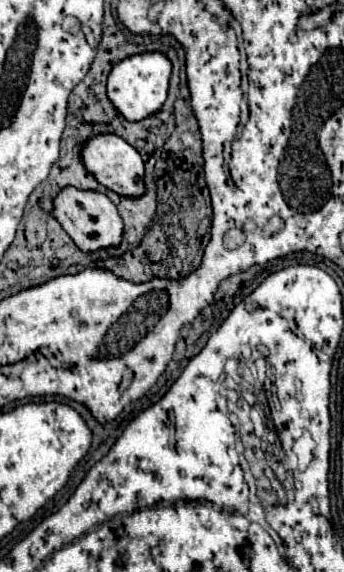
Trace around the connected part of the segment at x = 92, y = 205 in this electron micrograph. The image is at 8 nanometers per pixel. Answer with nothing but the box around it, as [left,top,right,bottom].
[54,187,124,253]

